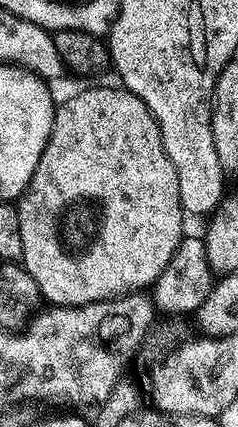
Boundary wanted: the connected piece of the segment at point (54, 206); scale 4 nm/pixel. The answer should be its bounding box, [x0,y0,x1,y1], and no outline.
[17,86,185,306]

